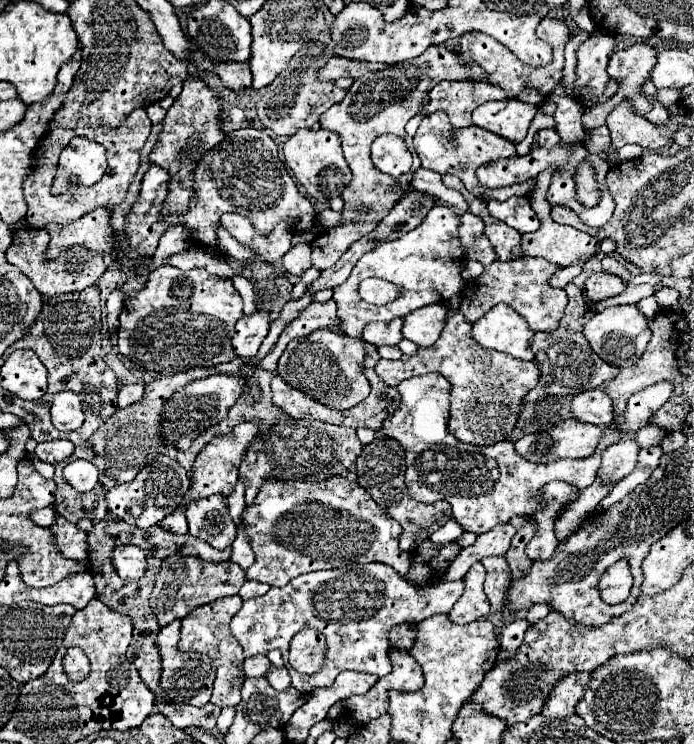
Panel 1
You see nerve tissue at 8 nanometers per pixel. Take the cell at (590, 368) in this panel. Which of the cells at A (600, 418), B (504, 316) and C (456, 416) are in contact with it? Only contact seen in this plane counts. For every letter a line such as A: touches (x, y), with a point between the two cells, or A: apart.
A: touches (586, 389)
B: touches (531, 347)
C: touches (535, 385)

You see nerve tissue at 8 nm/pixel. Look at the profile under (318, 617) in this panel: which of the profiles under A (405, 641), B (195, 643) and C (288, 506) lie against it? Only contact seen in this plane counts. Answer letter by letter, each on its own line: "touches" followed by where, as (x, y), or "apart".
A: touches (394, 626)
B: touches (233, 635)
C: touches (341, 567)

